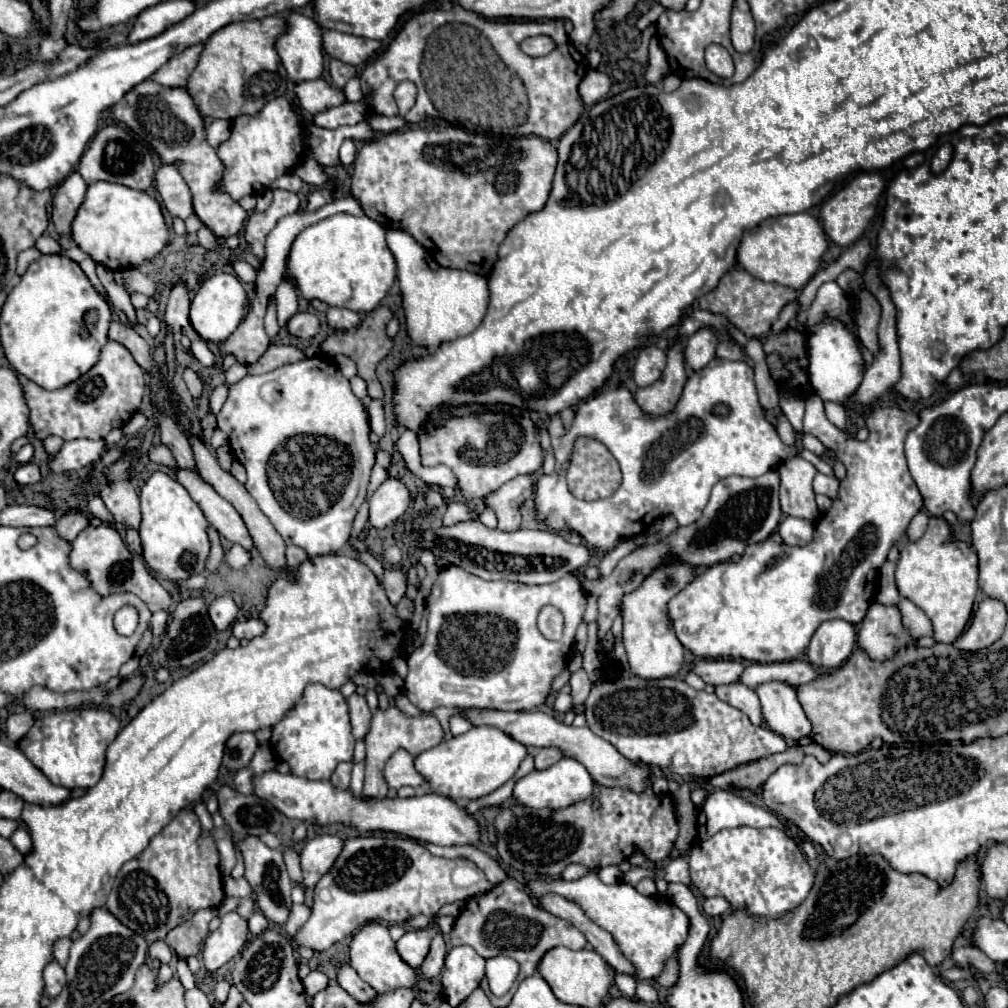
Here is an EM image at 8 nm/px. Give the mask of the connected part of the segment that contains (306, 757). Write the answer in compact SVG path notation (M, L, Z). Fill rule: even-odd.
M310 684L302 700L286 714L286 720L272 728L270 746L280 760L288 762L294 776L306 780L330 780L330 774L340 762L352 762L354 736L348 720L348 704L338 690L322 688L322 684Z

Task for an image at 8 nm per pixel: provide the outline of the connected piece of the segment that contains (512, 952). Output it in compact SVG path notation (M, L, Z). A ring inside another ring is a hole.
M508 876L482 896L468 898L448 934L452 946L468 944L482 958L494 958L494 956L514 958L520 964L520 974L516 984L538 972L536 970L538 962L544 958L548 950L556 946L582 950L586 946L586 938L582 936L582 932L578 932L570 922L530 904L530 898L522 888L524 886L518 880Z

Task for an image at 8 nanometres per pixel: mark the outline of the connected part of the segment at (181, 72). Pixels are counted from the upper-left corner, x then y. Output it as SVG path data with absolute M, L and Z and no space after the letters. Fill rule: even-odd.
M196 44L196 46L190 46L186 48L184 52L180 52L178 56L172 56L168 60L166 66L162 66L154 76L150 76L154 82L162 84L162 86L186 86L190 74L194 72L196 64L198 64L198 58L200 58L200 52L204 50L204 44Z

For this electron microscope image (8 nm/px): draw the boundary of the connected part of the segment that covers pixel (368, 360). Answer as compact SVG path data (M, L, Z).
M378 306L376 310L368 312L360 326L354 330L354 332L334 332L324 344L322 344L322 352L328 354L328 356L336 356L336 354L346 354L350 356L356 366L358 366L358 376L366 380L366 386L368 386L368 394L370 398L380 398L382 396L382 386L376 378L376 364L392 350L394 346L394 340L386 334L386 324L390 322L392 318L392 310L386 308L386 306Z

